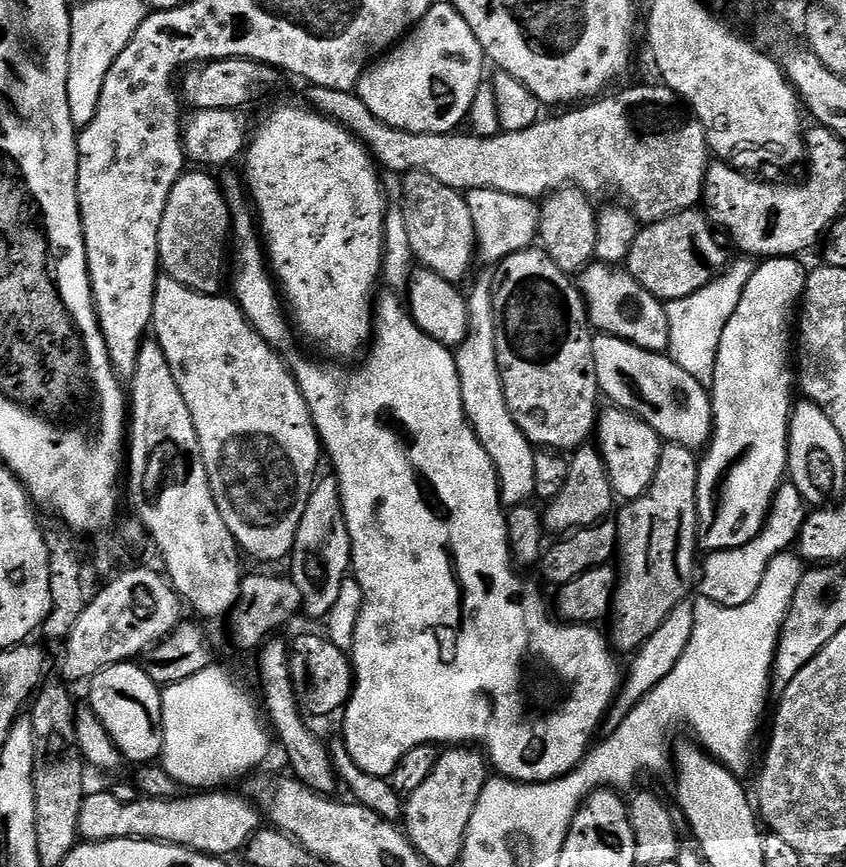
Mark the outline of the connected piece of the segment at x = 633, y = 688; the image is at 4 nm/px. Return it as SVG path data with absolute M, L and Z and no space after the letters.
M688 597L678 605L674 606L670 614L666 616L666 621L662 622L658 630L647 639L640 649L637 649L630 670L626 672L621 683L621 688L616 695L616 700L611 710L605 716L602 730L605 735L613 733L625 721L634 708L658 684L666 678L670 671L674 670L678 659L685 653L686 646L689 645L690 636L694 630L694 608L695 601Z

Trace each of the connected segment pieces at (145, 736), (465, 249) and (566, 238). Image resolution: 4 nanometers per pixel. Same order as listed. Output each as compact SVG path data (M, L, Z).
M136 662L115 664L92 677L90 687L92 687L88 692L89 698L92 699L89 700L90 707L94 710L94 714L98 714L98 718L102 718L102 726L106 726L110 738L114 738L121 757L125 761L133 760L136 766L155 761L164 751L164 719L162 718L164 702L161 689L145 674L143 667Z
M410 172L403 177L404 202L402 209L405 214L405 232L412 247L412 255L423 267L429 268L434 274L446 278L451 284L459 285L460 280L468 276L474 257L477 255L474 220L470 216L465 197L455 192L450 186L442 186L438 178L430 178L425 172Z
M566 187L551 193L539 205L540 228L538 240L544 251L554 258L558 270L569 274L579 274L593 263L596 254L597 209L592 209L593 201L579 188Z

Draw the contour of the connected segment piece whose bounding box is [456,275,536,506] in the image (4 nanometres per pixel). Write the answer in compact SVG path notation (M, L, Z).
M491 275L475 282L468 296L471 326L456 352L464 412L483 448L488 451L499 478L500 498L505 505L522 504L534 496L534 445L518 430L506 406L497 364L497 330L494 322L494 280Z

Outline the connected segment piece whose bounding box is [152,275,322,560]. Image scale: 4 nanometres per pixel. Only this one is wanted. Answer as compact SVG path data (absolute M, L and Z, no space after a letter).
M161 275L156 281L154 294L154 310L152 311L155 339L160 341L166 354L166 362L170 366L170 374L174 374L174 382L178 382L178 390L182 390L182 398L186 398L186 406L190 406L190 418L194 418L194 430L198 434L198 446L202 450L202 462L206 466L206 478L210 478L210 490L214 494L214 502L218 506L218 514L222 514L222 522L226 522L226 530L236 540L241 553L253 556L256 560L280 560L291 557L294 538L298 534L298 522L302 522L302 513L306 510L306 502L310 502L312 488L316 485L322 460L322 445L320 436L312 421L306 398L298 386L292 369L286 363L279 351L259 336L252 324L244 316L244 311L236 305L235 299L227 295L203 296L168 276Z

